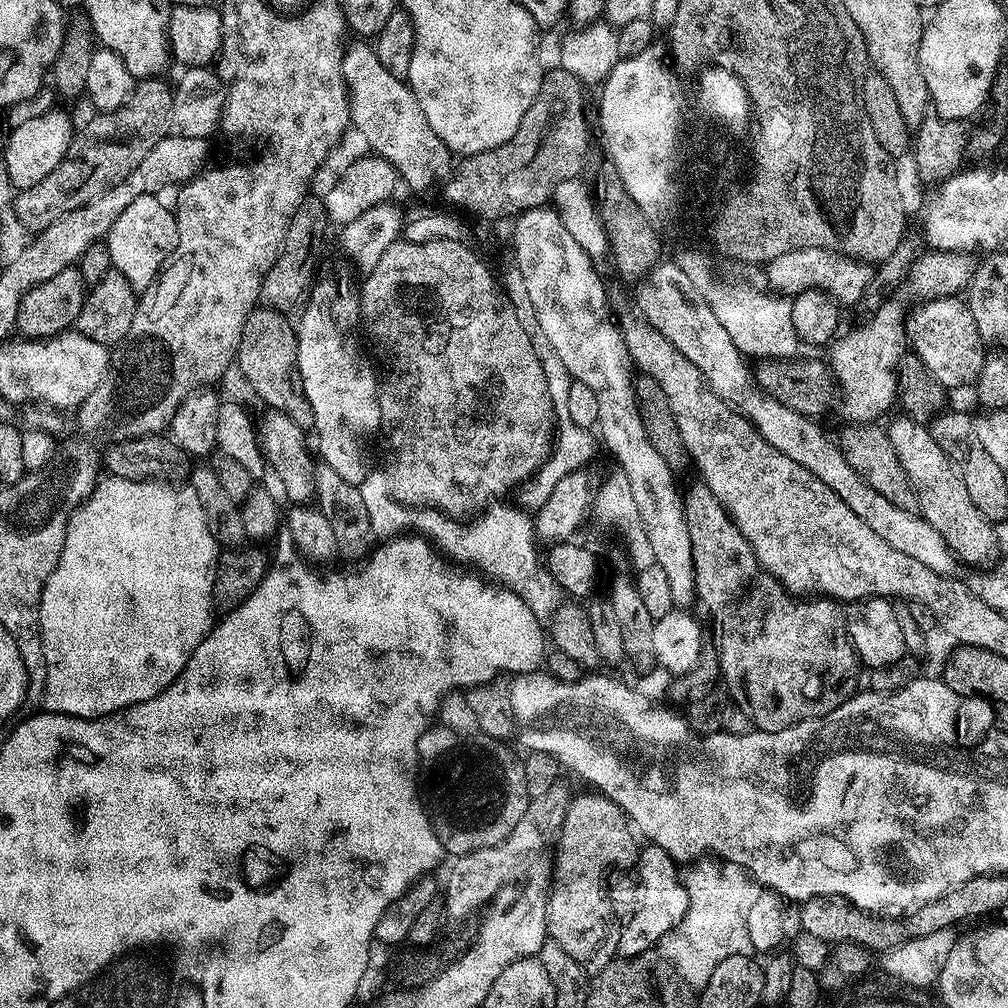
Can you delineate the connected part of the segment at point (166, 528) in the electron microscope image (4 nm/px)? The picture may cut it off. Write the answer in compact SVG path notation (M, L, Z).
M107 478L99 483L96 491L68 519L66 542L58 558L58 566L50 574L40 595L40 641L44 651L44 704L49 712L77 716L83 720L97 720L100 716L111 716L138 702L154 698L186 666L190 654L208 635L213 623L214 601L212 583L216 577L218 545L206 526L206 514L202 514L202 502L198 502L196 489L191 486L177 486L172 482L155 480L121 480Z

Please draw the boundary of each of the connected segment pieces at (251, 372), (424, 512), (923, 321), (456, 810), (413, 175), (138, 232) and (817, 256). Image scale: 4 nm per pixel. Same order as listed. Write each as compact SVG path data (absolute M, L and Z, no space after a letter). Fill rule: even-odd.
M257 306L242 326L242 342L238 353L238 368L248 379L248 384L265 400L269 409L286 414L298 422L298 426L312 428L312 407L302 390L298 362L297 329L288 321L285 313L276 308Z
M383 471L369 472L358 487L362 503L366 505L366 514L370 514L373 537L397 538L415 534L423 538L437 553L445 552L454 563L477 568L476 572L493 585L518 594L518 598L522 598L522 602L526 602L526 606L530 606L542 622L547 621L560 606L562 589L542 563L541 553L540 556L536 553L538 541L534 520L525 509L504 504L508 502L496 502L487 509L489 512L481 520L463 527L459 519L445 516L435 509L410 508L399 504L388 491L388 477Z
M959 295L943 296L921 303L917 308L920 309L916 317L910 320L910 344L926 370L938 378L945 390L960 388L963 384L975 385L982 370L986 341L978 334L978 325L974 323L974 314L970 314L967 303Z
M429 726L422 738L418 738L416 758L419 767L423 769L422 804L428 807L428 821L432 823L434 834L438 842L442 842L449 857L465 856L474 850L502 842L510 830L518 826L518 818L522 818L527 810L530 797L527 794L523 763L521 757L516 757L506 745L503 739L489 739L481 734L462 738L459 733L443 726Z
M368 42L356 43L360 44L352 44L349 48L347 45L340 57L340 70L344 75L344 85L348 92L351 127L360 131L361 138L372 147L369 149L386 162L390 162L397 177L403 183L405 180L414 191L422 192L435 180L443 181L453 171L453 152L448 149L446 142L442 142L442 138L438 138L438 134L434 134L434 130L430 130L430 122L426 122L426 114L422 114L422 106L418 106L418 98L412 93L412 89L401 77L390 74L390 70L386 70L386 66L378 62L375 47Z
M149 194L134 198L134 202L118 214L118 222L114 222L108 231L106 243L113 269L122 273L126 282L130 282L132 289L139 294L156 281L164 265L171 260L177 238L174 212L166 210L154 194Z
M795 248L789 252L779 252L768 261L766 271L768 284L772 287L769 289L781 297L791 298L806 290L816 290L825 292L841 306L858 303L864 291L874 284L873 265L821 248Z

